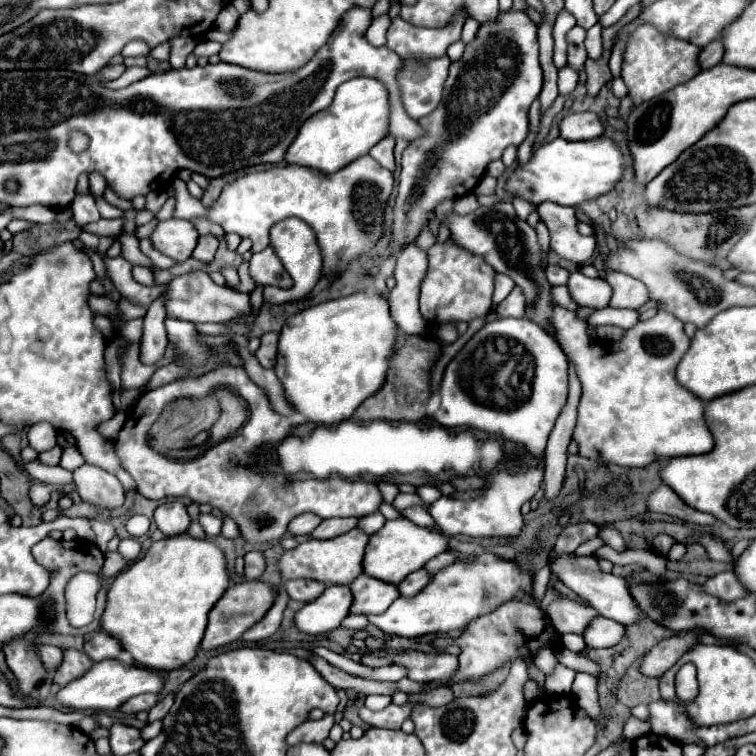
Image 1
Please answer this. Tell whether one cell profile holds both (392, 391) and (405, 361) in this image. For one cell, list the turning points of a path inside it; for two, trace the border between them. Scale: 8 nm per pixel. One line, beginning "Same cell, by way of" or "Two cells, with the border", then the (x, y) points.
Same cell, by way of (404, 376)

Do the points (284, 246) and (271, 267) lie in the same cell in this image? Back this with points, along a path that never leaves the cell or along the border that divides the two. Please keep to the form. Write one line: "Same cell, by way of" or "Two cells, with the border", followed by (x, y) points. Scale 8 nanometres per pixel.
Two cells, with the border (262, 287), (271, 285), (272, 287), (289, 289), (292, 286), (291, 275), (285, 270), (280, 258), (276, 257), (275, 249), (272, 249), (270, 246)

